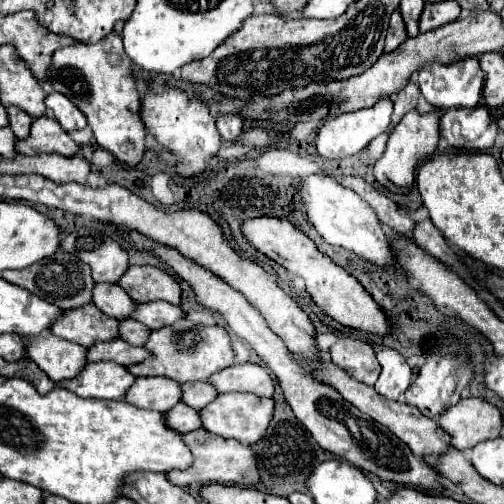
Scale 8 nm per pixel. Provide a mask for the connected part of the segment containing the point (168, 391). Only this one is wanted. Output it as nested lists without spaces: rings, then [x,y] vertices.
[[[138,377],[132,389],[124,393],[124,401],[140,409],[154,409],[164,413],[180,403],[180,385],[166,377]]]

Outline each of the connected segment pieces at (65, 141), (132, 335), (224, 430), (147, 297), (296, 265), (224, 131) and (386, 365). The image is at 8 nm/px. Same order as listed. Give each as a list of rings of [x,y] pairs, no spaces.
[[[40,117],[34,119],[30,135],[16,143],[22,155],[42,155],[42,153],[60,153],[64,157],[74,157],[78,153],[78,145],[70,139],[70,135],[60,127],[56,119]]]
[[[132,319],[120,321],[120,339],[130,345],[144,345],[148,339],[148,333],[150,333],[148,327],[138,321],[132,321]]]
[[[224,393],[224,395],[218,395],[214,401],[210,401],[198,413],[200,413],[202,427],[208,433],[214,433],[224,439],[236,439],[244,445],[252,445],[266,433],[266,427],[274,413],[274,401],[256,397],[254,393]]]
[[[130,267],[120,277],[118,285],[132,297],[136,303],[150,303],[150,301],[168,301],[172,305],[180,303],[180,285],[174,277],[158,267]]]
[[[276,217],[248,219],[242,223],[242,235],[254,249],[268,255],[272,261],[282,265],[286,271],[302,277],[306,283],[308,295],[312,297],[312,301],[320,307],[320,311],[324,315],[332,317],[334,321],[338,321],[344,327],[350,327],[356,331],[366,331],[366,333],[372,333],[378,337],[392,333],[386,313],[368,295],[368,291],[342,267],[328,261],[328,257],[322,255],[316,249],[316,245],[302,231],[298,231],[290,221],[276,219]]]
[[[218,115],[216,123],[218,123],[218,131],[220,131],[222,139],[228,143],[234,143],[240,137],[240,133],[244,131],[242,119],[238,115]]]
[[[382,347],[376,357],[378,357],[378,363],[382,365],[382,373],[374,385],[378,395],[386,399],[398,399],[408,389],[412,379],[412,371],[406,359],[398,351],[388,347]]]

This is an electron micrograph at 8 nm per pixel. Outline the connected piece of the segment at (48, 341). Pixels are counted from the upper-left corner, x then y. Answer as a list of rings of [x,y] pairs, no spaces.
[[[56,335],[26,337],[28,357],[54,381],[72,379],[86,365],[86,349],[78,343],[64,341]]]

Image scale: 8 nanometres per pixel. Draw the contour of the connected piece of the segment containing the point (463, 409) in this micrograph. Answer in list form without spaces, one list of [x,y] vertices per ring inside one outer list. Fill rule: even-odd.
[[[460,399],[452,409],[446,409],[438,425],[450,435],[450,445],[464,451],[472,449],[480,441],[496,439],[502,431],[500,411],[484,399]]]

